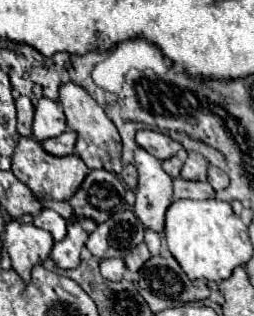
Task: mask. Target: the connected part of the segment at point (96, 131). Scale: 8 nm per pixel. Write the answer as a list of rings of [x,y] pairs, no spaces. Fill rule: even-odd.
[[[62,83],[60,89],[58,89],[58,99],[60,99],[60,105],[64,109],[68,129],[78,133],[76,153],[82,157],[82,161],[90,169],[106,169],[106,171],[118,175],[122,171],[122,163],[120,163],[120,153],[122,153],[120,135],[116,131],[114,123],[100,109],[100,105],[76,83]]]

